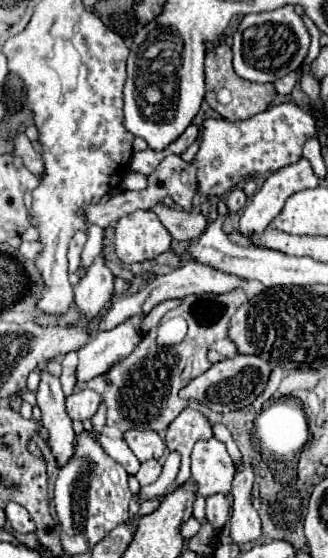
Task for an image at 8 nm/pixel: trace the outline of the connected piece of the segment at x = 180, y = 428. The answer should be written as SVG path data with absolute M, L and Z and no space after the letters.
M186 407L166 429L166 445L170 451L178 451L182 455L182 465L176 477L178 485L184 485L192 479L190 475L190 451L192 445L200 439L212 437L210 421L196 409Z

